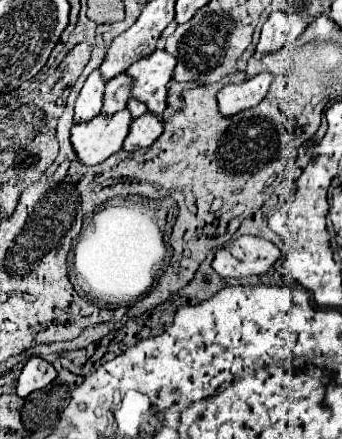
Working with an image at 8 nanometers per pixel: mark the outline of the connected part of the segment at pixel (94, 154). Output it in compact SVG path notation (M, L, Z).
M129 109L115 115L99 113L91 123L75 123L71 129L71 143L81 163L97 165L123 147L133 117Z

